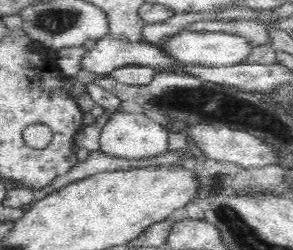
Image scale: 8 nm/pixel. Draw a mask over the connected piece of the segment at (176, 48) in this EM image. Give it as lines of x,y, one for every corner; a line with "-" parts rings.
182,32
174,34
163,48
189,65
223,67
236,66
250,60
256,45
250,38
237,34

